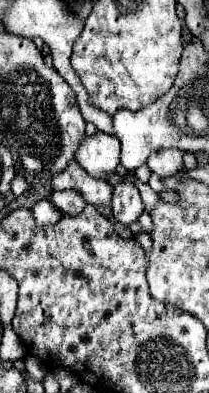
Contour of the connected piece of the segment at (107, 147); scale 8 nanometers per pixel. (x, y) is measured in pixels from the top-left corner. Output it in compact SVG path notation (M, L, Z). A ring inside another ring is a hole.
M97 130L93 136L85 136L75 152L75 160L89 172L89 176L107 178L119 164L119 152L117 138Z

